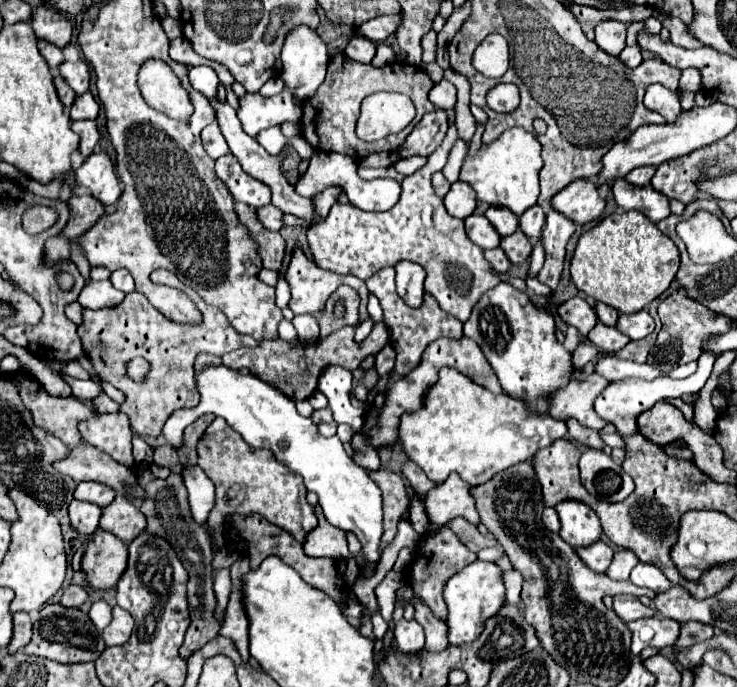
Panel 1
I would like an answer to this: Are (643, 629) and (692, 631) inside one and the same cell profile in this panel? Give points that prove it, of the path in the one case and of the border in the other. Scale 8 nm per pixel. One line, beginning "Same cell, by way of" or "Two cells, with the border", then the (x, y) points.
Two cells, with the border (673, 647), (676, 645), (676, 642), (680, 637), (681, 625)

